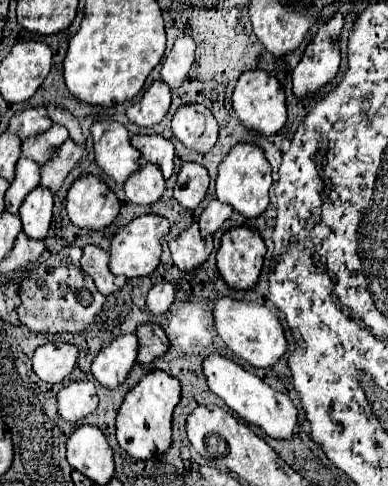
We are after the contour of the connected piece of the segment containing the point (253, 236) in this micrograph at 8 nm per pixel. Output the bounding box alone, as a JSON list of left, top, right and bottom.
[217,228,265,290]

